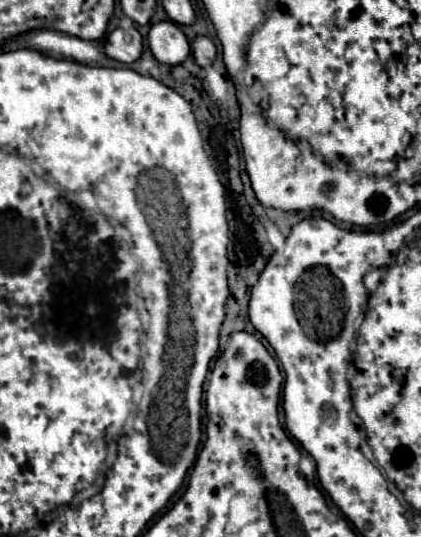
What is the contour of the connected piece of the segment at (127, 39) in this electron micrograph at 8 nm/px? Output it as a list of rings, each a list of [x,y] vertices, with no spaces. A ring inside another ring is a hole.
[[[130,27],[130,29],[114,29],[104,43],[104,53],[110,59],[132,63],[142,55],[142,35]]]

